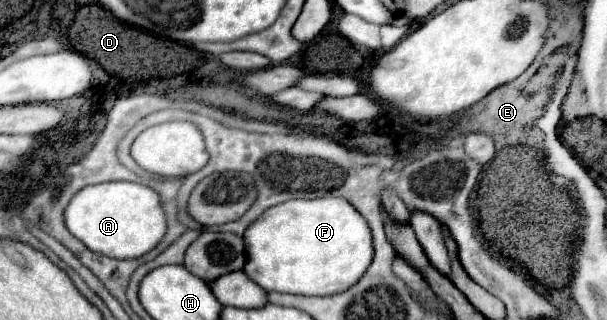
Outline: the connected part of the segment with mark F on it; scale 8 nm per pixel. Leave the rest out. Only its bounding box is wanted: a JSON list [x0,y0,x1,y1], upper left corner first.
[242,197,374,295]

